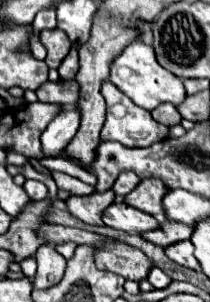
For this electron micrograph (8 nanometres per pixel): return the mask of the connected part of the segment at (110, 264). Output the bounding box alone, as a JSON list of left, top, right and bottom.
[96,243,154,281]

